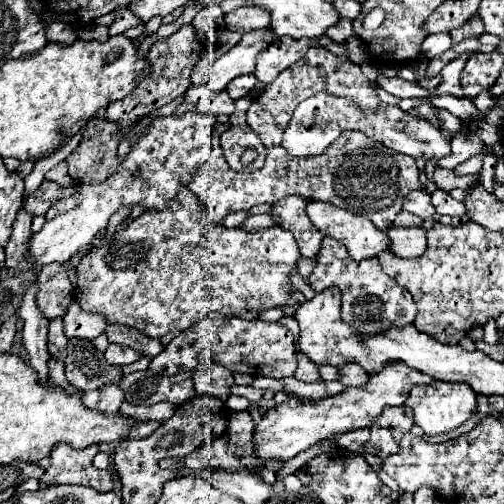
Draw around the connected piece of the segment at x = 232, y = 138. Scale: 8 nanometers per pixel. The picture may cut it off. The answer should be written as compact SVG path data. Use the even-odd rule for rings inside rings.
M239 98L235 100L235 112L229 116L229 122L231 122L231 128L227 132L221 134L221 148L223 149L223 154L229 162L229 166L233 170L259 170L265 162L265 146L261 144L261 138L245 124L245 112L247 108L251 106L251 98ZM247 148L253 148L257 150L257 160L249 166L243 166L241 164L241 154L247 150Z

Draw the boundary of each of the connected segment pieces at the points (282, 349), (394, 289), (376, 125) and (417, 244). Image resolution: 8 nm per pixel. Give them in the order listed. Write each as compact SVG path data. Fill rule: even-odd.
M209 314L207 318L203 318L203 322L197 322L185 332L179 332L177 338L173 338L163 348L163 352L151 360L149 368L165 376L175 376L179 372L193 370L203 358L213 358L231 372L251 376L271 376L277 380L293 376L297 368L293 334L285 326L263 320L247 322L237 316L219 316L219 314Z
M323 238L319 252L315 254L315 268L311 276L306 279L307 284L315 292L320 293L329 286L337 286L341 290L343 300L343 312L341 318L363 332L381 332L387 330L385 326L405 326L405 322L413 322L417 314L417 306L411 298L411 294L395 284L393 278L389 278L383 270L377 258L367 258L363 262L351 262L347 250L335 242L333 238Z
M319 92L303 100L295 108L291 122L283 132L281 146L293 156L315 156L315 154L323 154L333 144L333 140L339 136L339 132L345 132L345 130L361 130L365 136L375 138L383 146L395 152L407 154L411 158L425 158L425 160L437 158L439 160L451 154L449 140L439 132L439 128L431 126L423 118L415 118L403 112L399 106L391 106L391 104L379 104L375 110L369 110L369 108L361 110L353 100L327 94L327 92Z
M389 228L389 248L399 258L415 258L415 254L423 254L427 248L427 238L423 228Z

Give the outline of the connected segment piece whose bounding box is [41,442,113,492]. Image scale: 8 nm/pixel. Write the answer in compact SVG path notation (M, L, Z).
M57 444L49 454L49 468L41 476L41 482L51 484L83 484L99 492L113 490L111 474L107 470L93 468L91 460L97 454L97 446L75 450L67 444Z

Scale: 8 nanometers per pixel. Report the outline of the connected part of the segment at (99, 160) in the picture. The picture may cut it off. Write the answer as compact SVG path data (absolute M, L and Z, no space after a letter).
M93 118L87 122L77 150L67 158L69 176L81 184L103 182L119 168L117 146L121 138L121 126L107 122L105 118Z

